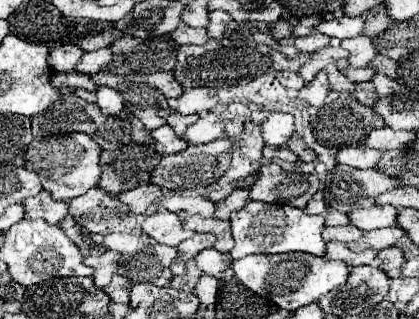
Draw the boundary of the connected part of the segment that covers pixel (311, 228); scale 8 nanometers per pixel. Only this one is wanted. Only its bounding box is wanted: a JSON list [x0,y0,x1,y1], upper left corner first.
[230,201,326,259]

